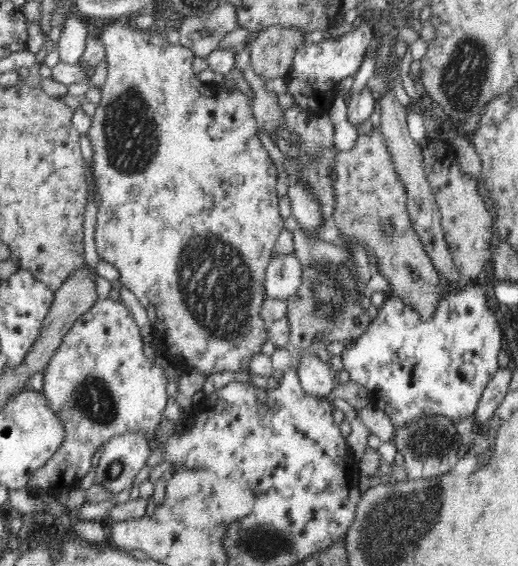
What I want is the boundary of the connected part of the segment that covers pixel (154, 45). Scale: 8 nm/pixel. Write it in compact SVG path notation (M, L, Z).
M116 19L113 23L109 22L107 25L102 26L102 29L98 30L97 38L101 38L103 46L105 46L105 59L107 60L107 77L103 87L100 89L102 92L102 97L100 102L95 106L95 114L92 116L90 128L88 130L88 137L91 141L91 147L93 149L93 173L95 178L97 178L97 186L99 187L99 205L97 210L97 225L95 225L95 245L98 257L107 261L107 263L112 263L119 271L119 281L127 288L131 293L135 294L139 303L146 309L148 313L149 321L152 325L152 331L156 337L159 346L162 348L167 348L167 351L181 363L181 365L187 371L197 371L202 374L211 373L223 373L223 371L235 371L235 372L247 372L250 367L249 363L251 359L254 358L256 354L262 353L263 343L268 339L268 329L270 324L261 318L262 307L267 301L266 298L266 288L264 287L265 282L265 271L267 269L270 257L272 256L273 247L279 233L281 233L284 228L284 221L279 214L279 199L277 196L277 169L274 165L267 149L261 144L259 136L258 124L255 123L255 118L252 117L252 107L249 106L249 98L247 95L243 94L243 91L237 88L227 88L225 85L217 85L215 82L203 83L193 72L193 59L195 57L193 50L179 44L171 44L167 40L163 39L161 35L157 34L155 28L150 30L139 30L133 26L131 22L127 19Z

